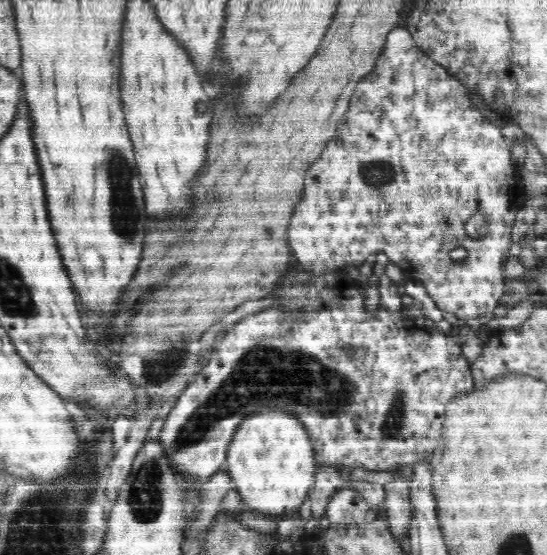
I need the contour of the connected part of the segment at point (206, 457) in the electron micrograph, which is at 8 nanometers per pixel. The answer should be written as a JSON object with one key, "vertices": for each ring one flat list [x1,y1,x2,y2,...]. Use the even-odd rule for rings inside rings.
{"vertices":[[333,269,327,271,319,277,313,277,315,281,311,285,293,285,293,271,287,275,287,281,277,289,277,301,271,309,261,311,257,315,245,317,243,321,239,321,231,331,227,331,227,335,223,337,223,341,217,345,217,351,211,355,211,361,200,369,200,372,191,379,191,383,185,391,178,396,175,407,171,408,168,416,165,418,165,425,160,432,159,442,163,446,163,452,169,460,170,466,175,467,177,473,181,473,185,479,203,483,207,481,214,473,223,469,226,463,228,447,234,440,235,433,241,427,242,421,247,416,263,408,281,407,291,411,293,415,297,415,299,423,307,430,308,437,311,439,312,451,315,455,317,469,337,469,338,472,347,476,355,469,367,469,368,471,393,471,401,466,409,466,418,464,419,461,425,461,431,458,435,452,435,448,439,446,444,427,444,413,447,404,454,400,457,396,467,395,475,384,471,373,471,364,463,355,462,346,454,343,451,339,451,331,446,326,444,320,433,321,431,317,425,317,421,314,418,317,408,317,407,309,402,304,399,312,395,309,387,309,387,305,375,305,375,309,367,309,367,293,363,293,359,281,347,281,347,273,343,273,343,269],[343,347,357,347,352,356,343,353]]}

